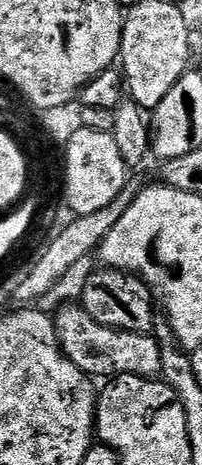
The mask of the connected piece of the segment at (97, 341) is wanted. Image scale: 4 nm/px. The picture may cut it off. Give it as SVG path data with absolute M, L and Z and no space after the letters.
M80 303L61 306L55 311L54 320L60 349L93 379L115 379L124 375L156 379L164 372L162 351L155 336L106 327L94 320Z

